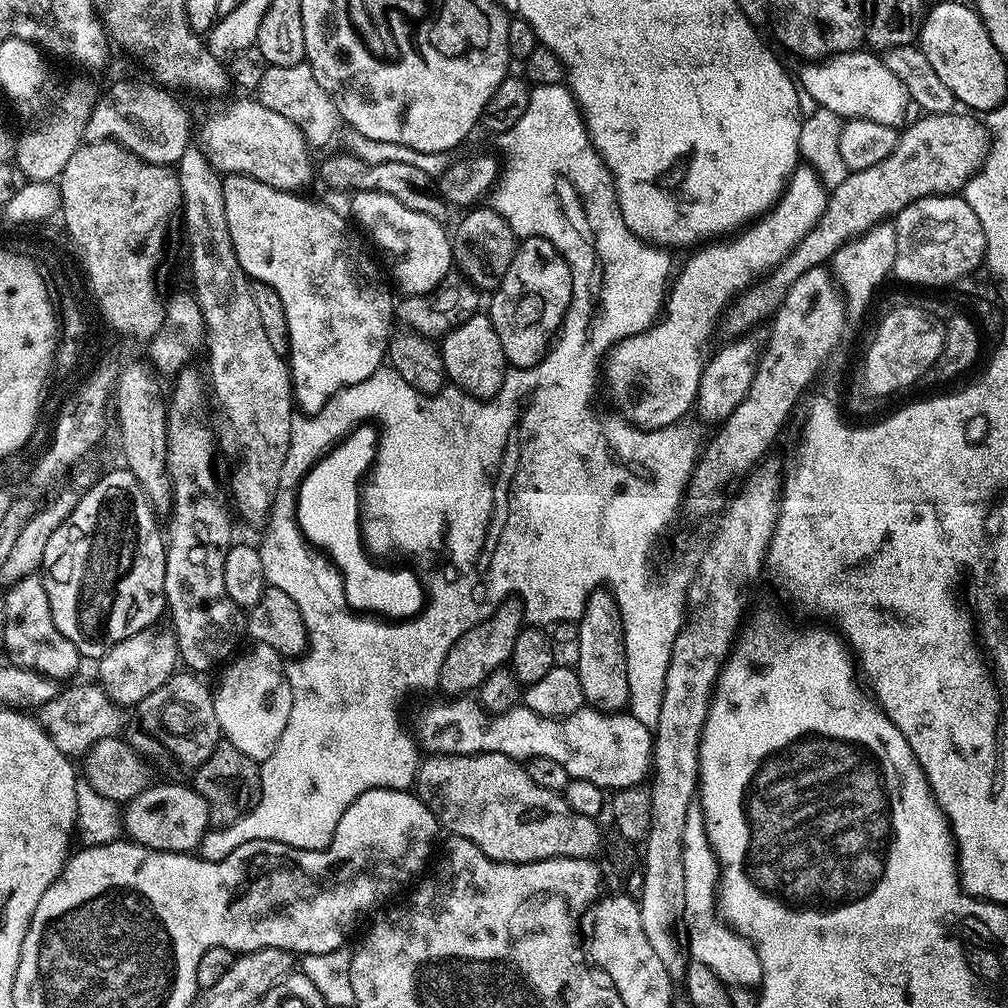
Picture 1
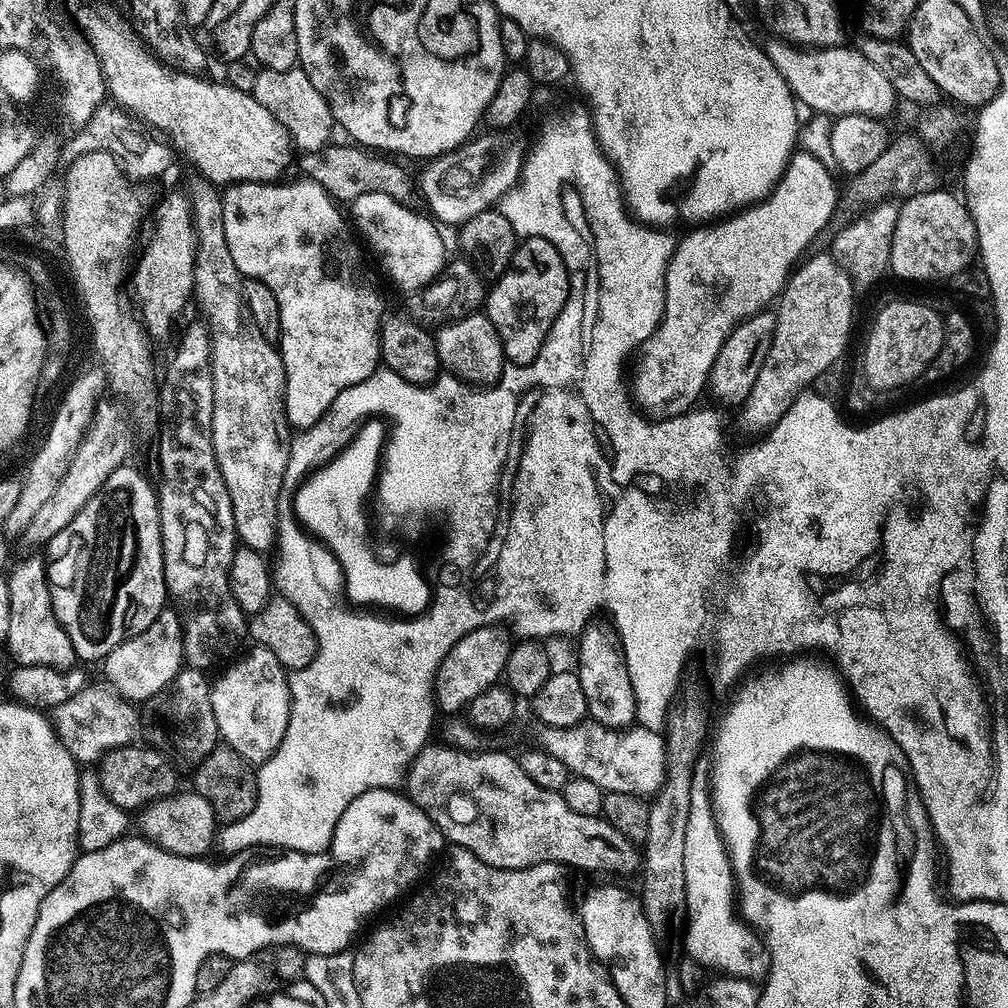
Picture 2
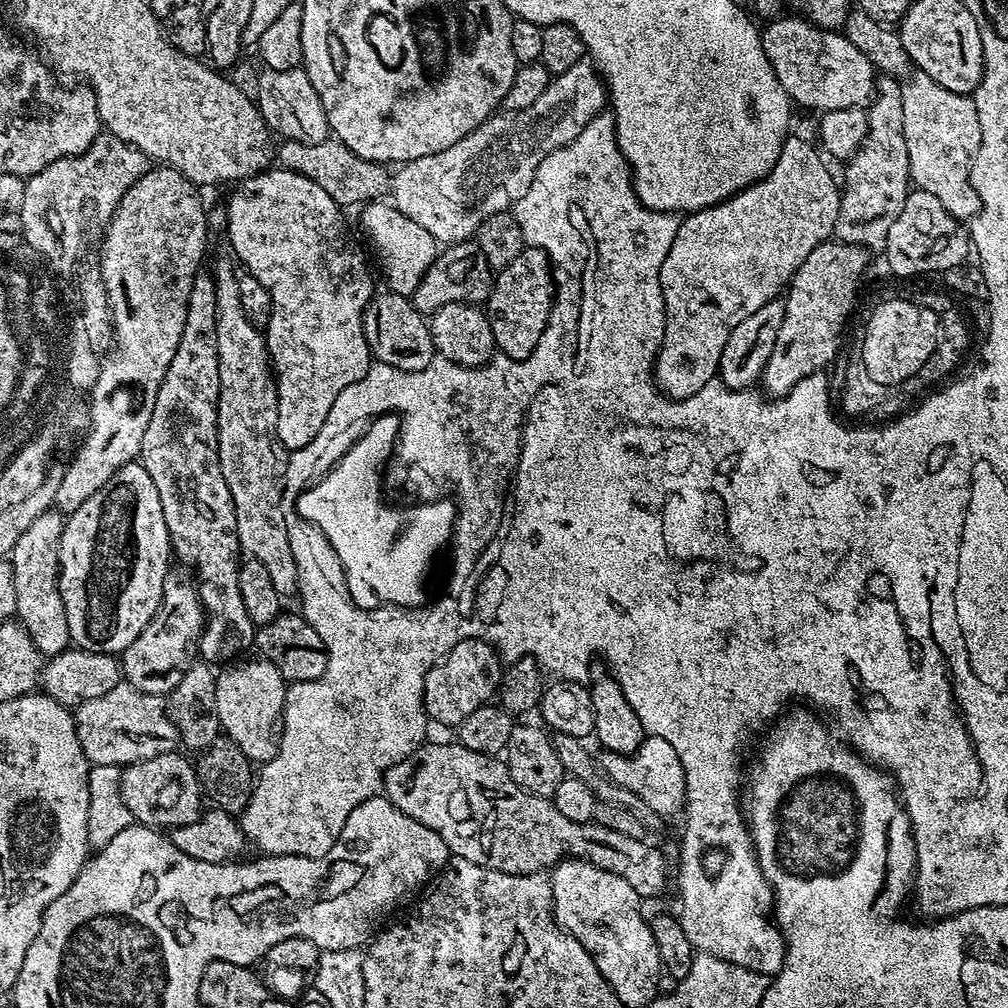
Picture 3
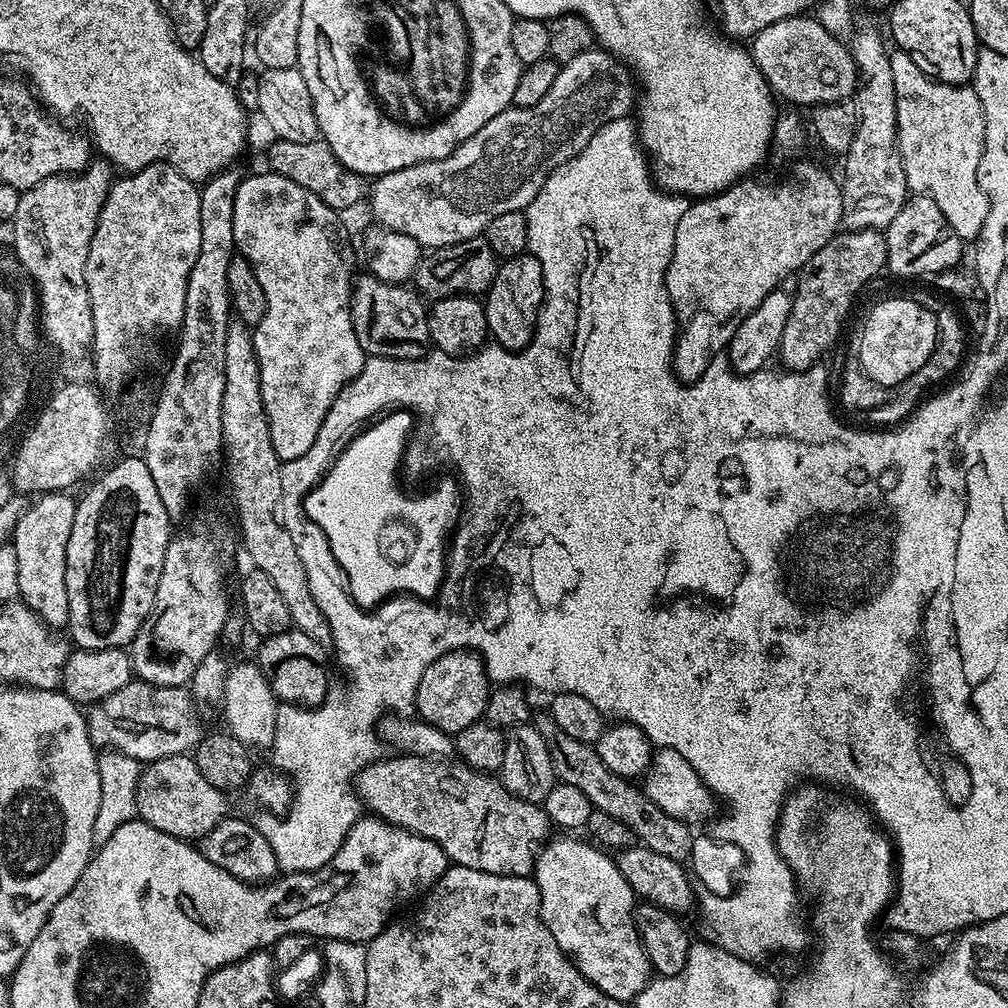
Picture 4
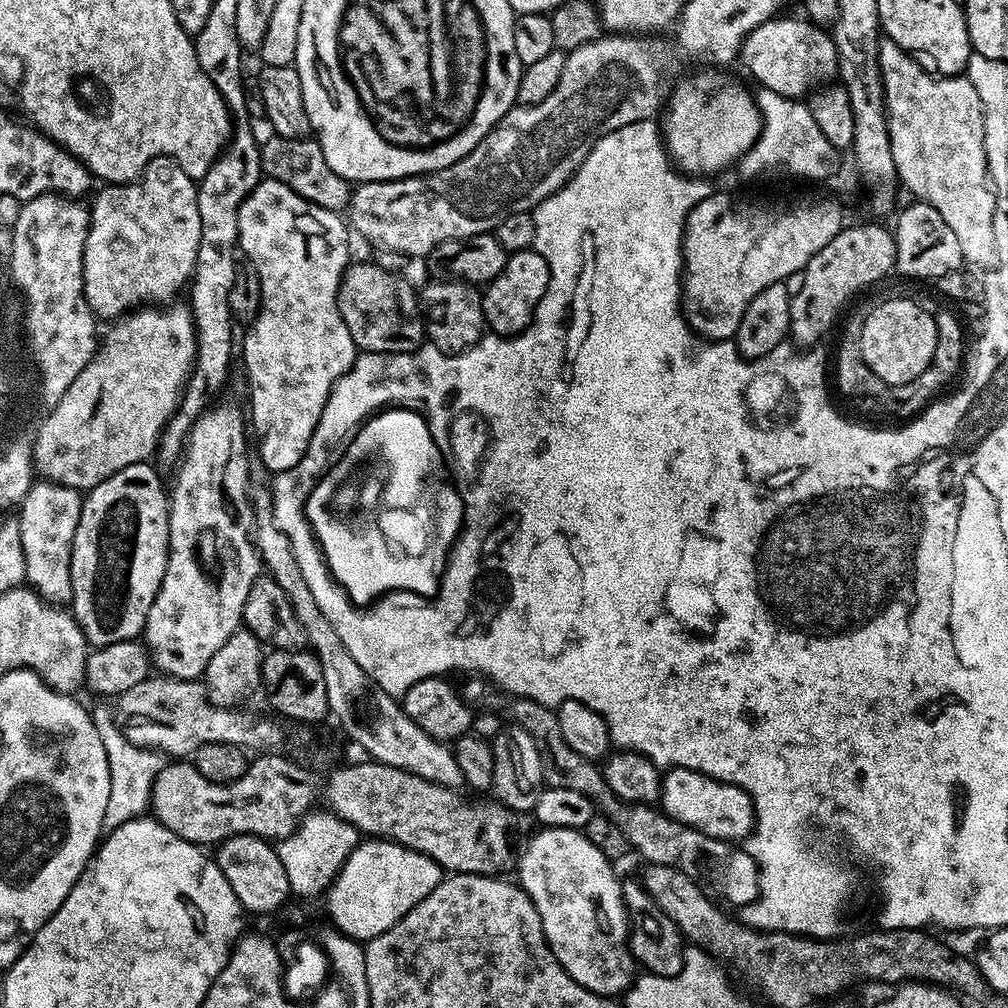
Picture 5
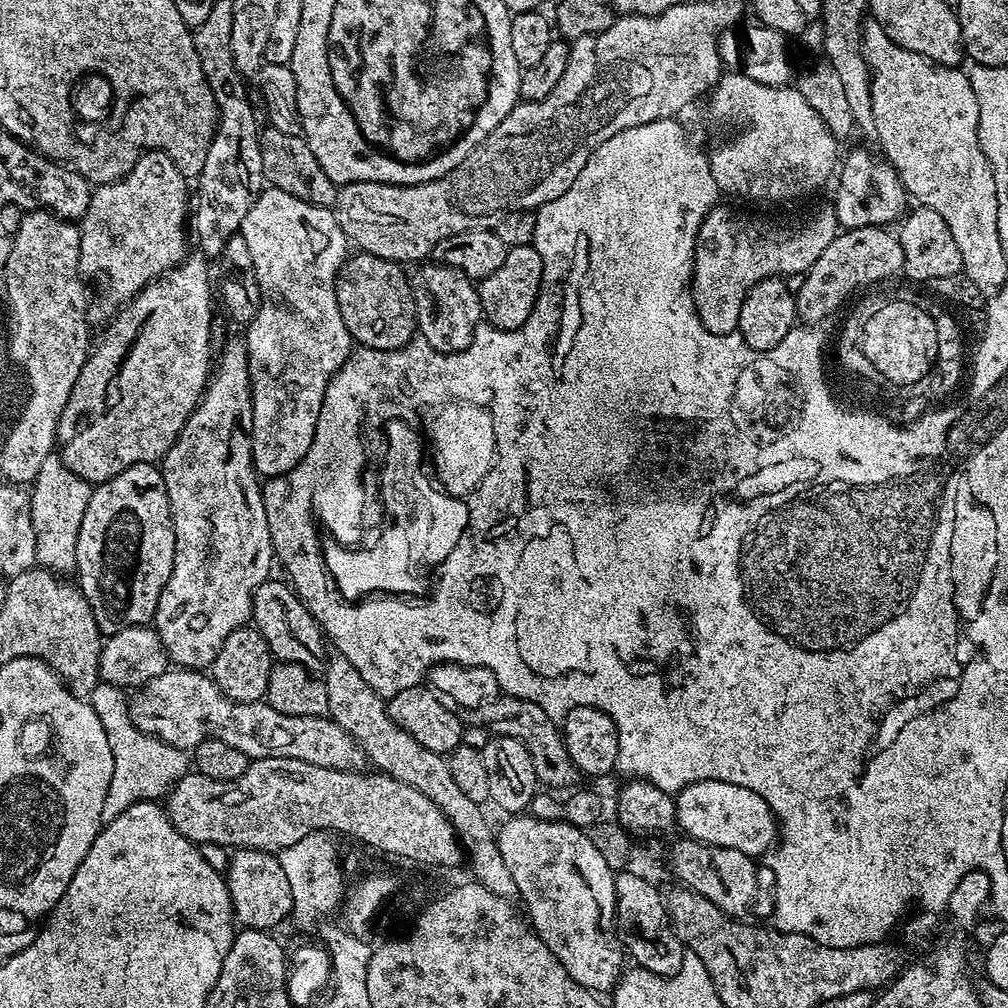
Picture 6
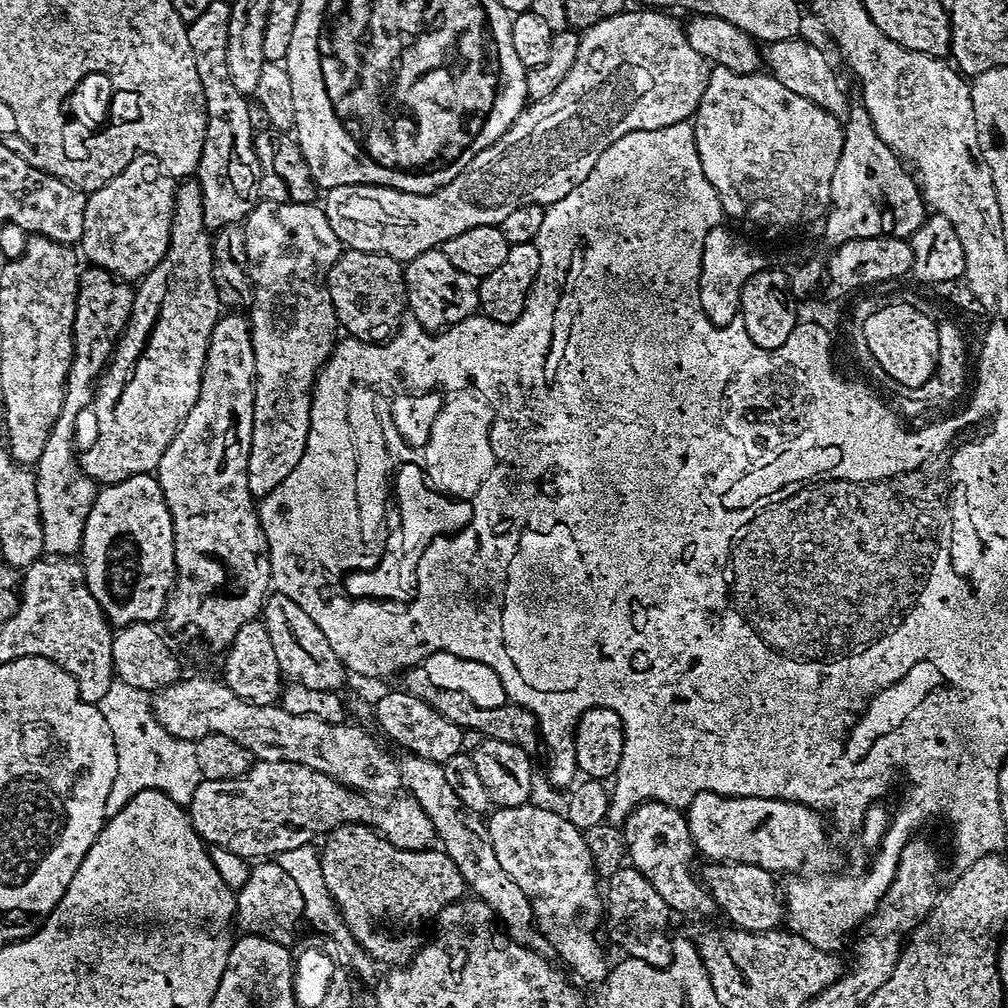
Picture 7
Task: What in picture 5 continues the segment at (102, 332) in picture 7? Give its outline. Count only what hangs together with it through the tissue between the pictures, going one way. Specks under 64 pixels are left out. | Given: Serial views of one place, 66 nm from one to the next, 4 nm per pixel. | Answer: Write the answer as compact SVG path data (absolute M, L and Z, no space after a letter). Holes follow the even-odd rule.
M41 479L33 483L23 504L18 508L22 554L26 554L25 581L42 599L57 606L68 606L72 603L70 558L74 546L74 530L78 530L80 516L76 512L76 500L80 495L75 488Z

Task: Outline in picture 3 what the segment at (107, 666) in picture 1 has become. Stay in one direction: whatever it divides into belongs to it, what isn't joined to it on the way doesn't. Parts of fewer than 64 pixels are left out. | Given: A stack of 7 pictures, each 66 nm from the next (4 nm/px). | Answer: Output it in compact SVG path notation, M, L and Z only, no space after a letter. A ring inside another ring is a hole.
M169 571L168 577L164 579L160 608L146 626L146 630L142 630L142 634L138 634L138 638L134 638L134 642L130 642L130 646L124 649L119 657L123 679L146 694L164 696L172 692L174 686L182 682L182 674L190 670L190 666L198 656L200 631L204 628L204 608L200 605L200 595L196 592L195 583L190 579L189 573L184 572Z

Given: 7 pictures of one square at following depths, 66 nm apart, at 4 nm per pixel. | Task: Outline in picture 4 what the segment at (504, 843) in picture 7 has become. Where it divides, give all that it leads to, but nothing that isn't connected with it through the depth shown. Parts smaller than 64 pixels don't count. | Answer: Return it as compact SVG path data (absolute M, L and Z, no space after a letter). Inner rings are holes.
M552 838L540 849L540 855L534 865L534 879L540 895L540 917L546 930L550 930L554 942L558 942L565 956L571 959L589 982L598 986L598 990L602 990L602 994L610 998L632 1002L654 979L652 967L646 958L646 950L636 932L634 893L620 873L619 863L613 857L611 860L608 857L611 855L595 843L587 843Z

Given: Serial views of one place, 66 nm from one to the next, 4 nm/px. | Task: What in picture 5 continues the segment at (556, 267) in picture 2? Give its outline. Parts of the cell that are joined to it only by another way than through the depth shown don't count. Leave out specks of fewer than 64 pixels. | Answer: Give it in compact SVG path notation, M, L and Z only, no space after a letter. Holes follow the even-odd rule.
M529 250L511 253L502 274L498 274L498 278L494 278L483 289L485 325L498 336L514 336L523 332L531 324L548 284L548 263L540 252Z

